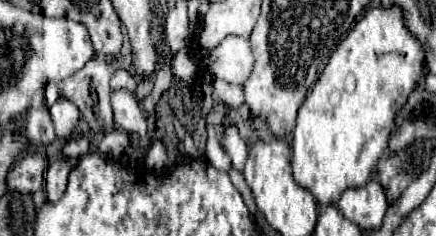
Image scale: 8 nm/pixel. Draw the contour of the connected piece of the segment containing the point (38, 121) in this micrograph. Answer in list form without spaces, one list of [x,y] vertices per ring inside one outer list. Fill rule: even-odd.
[[[45,104],[27,112],[27,126],[23,134],[29,138],[31,144],[51,144],[55,140],[55,128]]]

